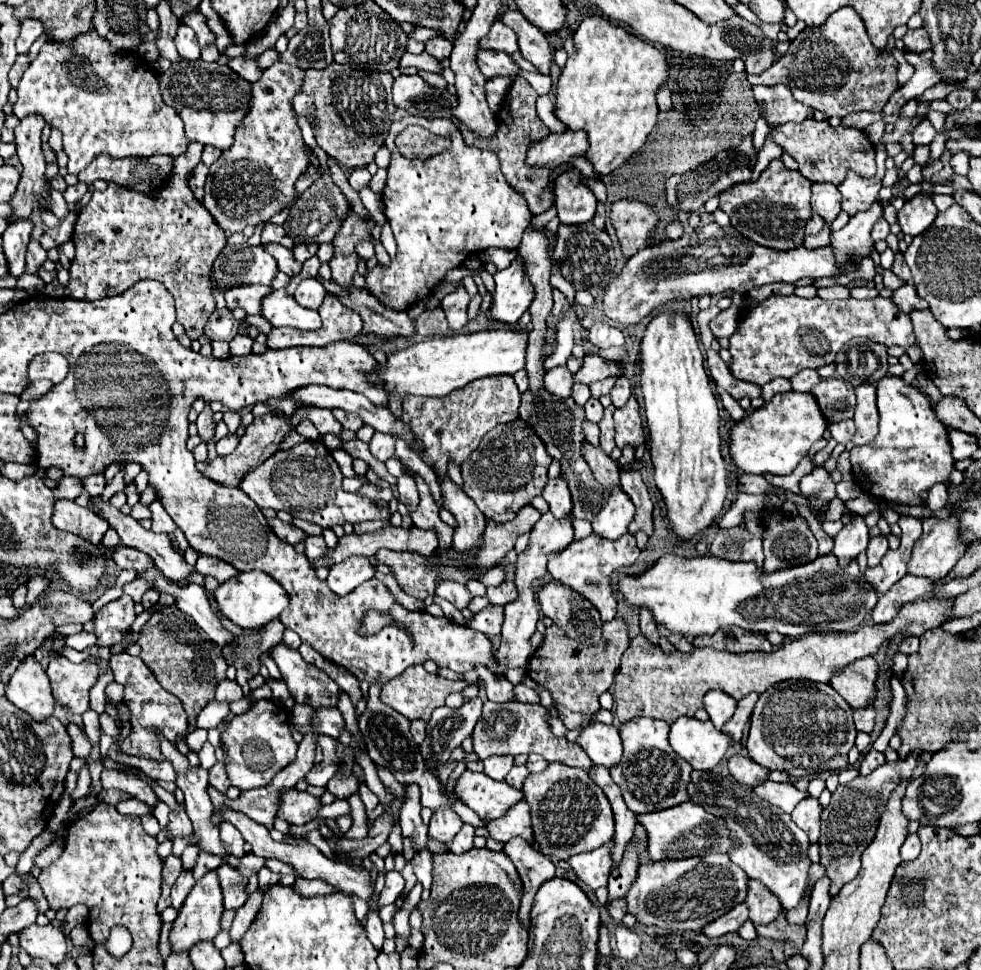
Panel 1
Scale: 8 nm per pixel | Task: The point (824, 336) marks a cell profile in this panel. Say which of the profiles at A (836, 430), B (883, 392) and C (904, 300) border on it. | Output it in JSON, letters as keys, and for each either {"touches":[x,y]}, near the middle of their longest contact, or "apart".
{"A":"apart","B":"apart","C":{"touches":[898,307]}}

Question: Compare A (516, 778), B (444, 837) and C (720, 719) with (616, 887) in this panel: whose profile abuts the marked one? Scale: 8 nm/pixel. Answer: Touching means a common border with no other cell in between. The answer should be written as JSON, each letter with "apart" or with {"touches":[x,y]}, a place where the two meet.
{"A":"apart","B":"apart","C":"apart"}

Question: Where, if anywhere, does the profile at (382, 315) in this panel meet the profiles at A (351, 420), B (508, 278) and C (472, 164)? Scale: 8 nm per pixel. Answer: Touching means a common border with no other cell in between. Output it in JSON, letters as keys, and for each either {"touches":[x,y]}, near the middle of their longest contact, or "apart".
{"A":"apart","B":"apart","C":{"touches":[383,302]}}

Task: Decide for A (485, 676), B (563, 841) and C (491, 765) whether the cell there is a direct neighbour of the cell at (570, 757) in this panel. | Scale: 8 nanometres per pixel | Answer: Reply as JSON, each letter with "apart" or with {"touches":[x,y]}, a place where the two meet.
{"A":{"touches":[501,701]},"B":{"touches":[568,765]},"C":{"touches":[499,755]}}

